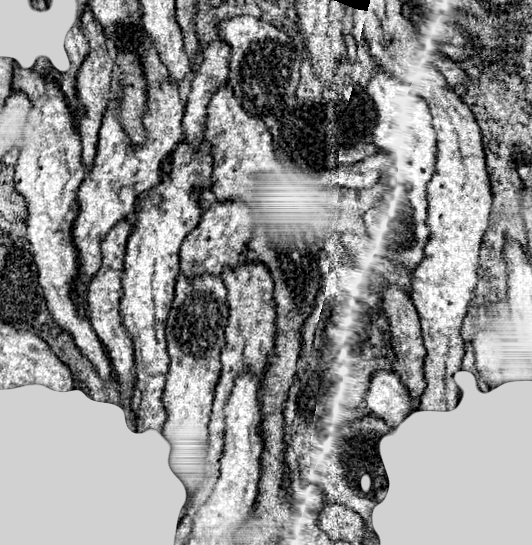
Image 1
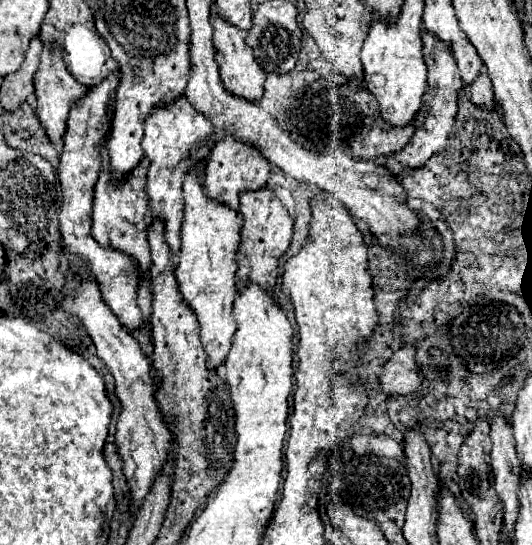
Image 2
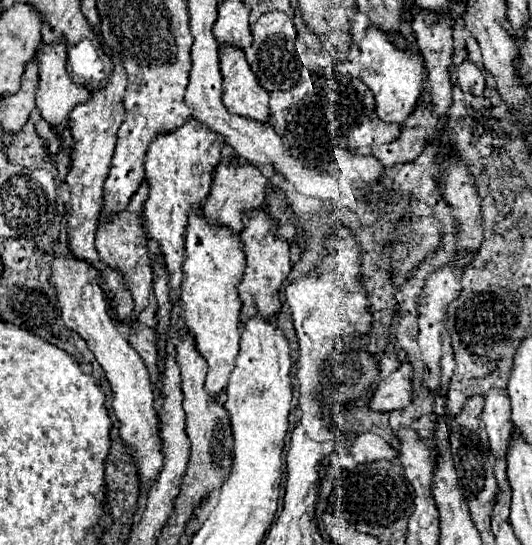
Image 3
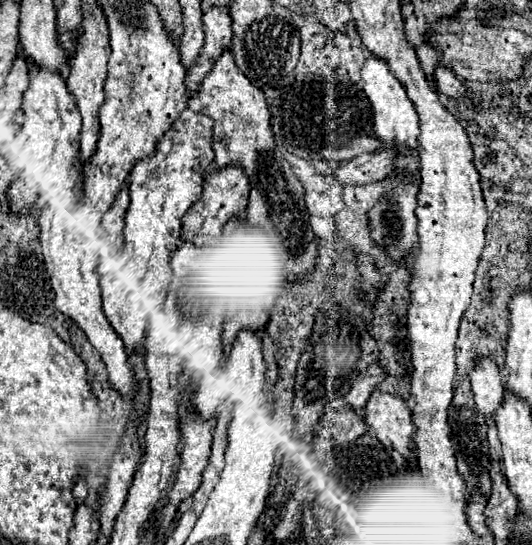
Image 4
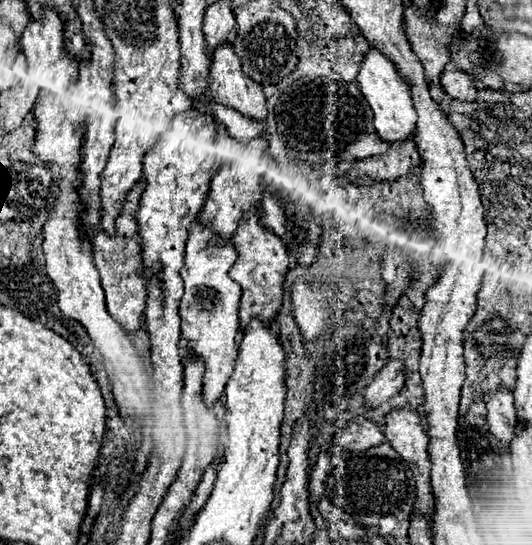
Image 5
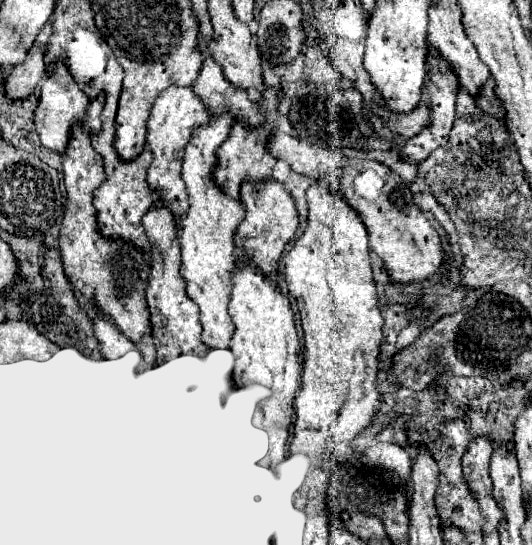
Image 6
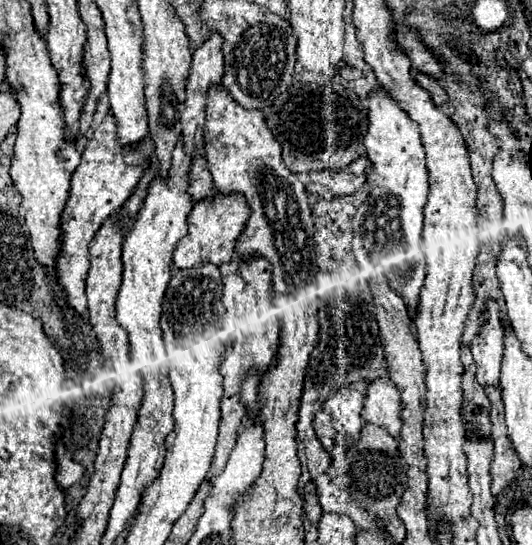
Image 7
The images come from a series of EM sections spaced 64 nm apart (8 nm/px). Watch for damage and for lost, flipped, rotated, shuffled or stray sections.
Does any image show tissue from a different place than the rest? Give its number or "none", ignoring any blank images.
none

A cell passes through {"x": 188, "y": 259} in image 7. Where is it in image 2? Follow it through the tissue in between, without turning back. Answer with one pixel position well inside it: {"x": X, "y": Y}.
{"x": 234, "y": 167}

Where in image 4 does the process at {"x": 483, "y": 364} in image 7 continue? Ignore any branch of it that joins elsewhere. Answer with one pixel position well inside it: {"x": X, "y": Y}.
{"x": 487, "y": 385}

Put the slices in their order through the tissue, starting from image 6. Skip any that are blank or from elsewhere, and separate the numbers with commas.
6, 2, 3, 5, 4, 1, 7

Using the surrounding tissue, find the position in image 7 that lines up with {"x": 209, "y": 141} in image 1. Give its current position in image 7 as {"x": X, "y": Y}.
{"x": 206, "y": 125}

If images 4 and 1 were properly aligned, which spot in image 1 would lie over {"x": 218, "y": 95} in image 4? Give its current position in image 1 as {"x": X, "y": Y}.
{"x": 219, "y": 118}

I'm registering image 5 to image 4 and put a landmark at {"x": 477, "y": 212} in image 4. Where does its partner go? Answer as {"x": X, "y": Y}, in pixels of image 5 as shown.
{"x": 476, "y": 215}

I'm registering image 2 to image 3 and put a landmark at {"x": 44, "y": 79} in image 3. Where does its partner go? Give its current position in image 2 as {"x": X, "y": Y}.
{"x": 40, "y": 67}

